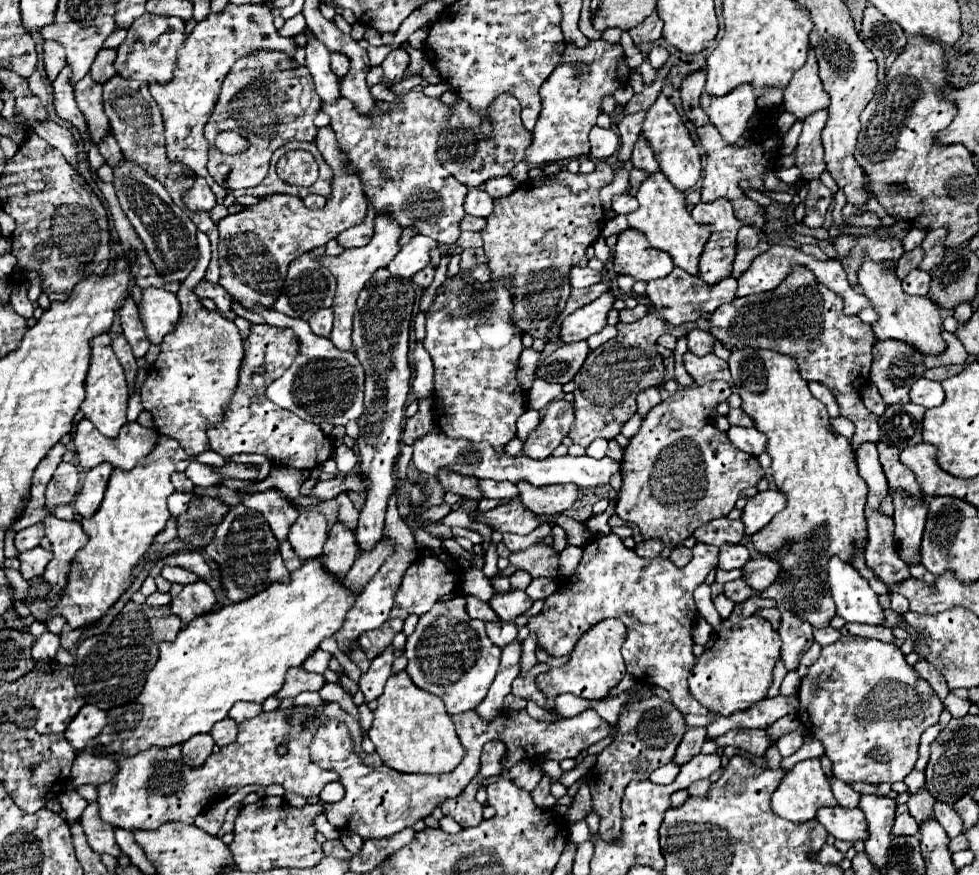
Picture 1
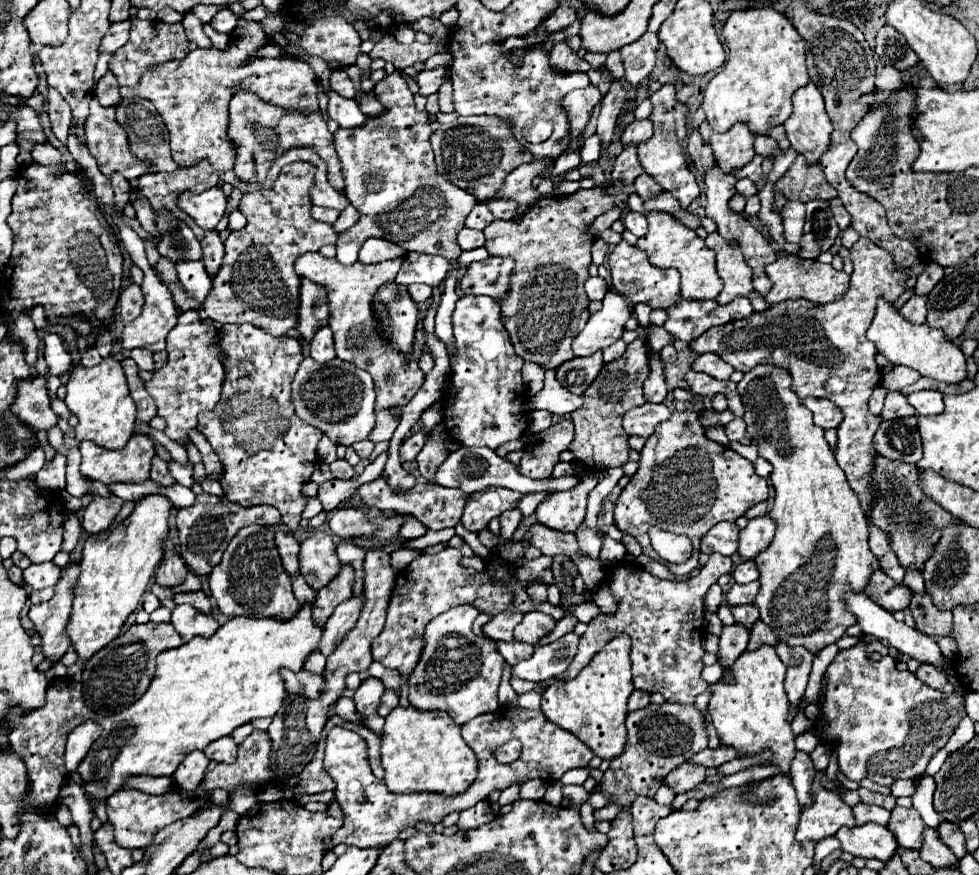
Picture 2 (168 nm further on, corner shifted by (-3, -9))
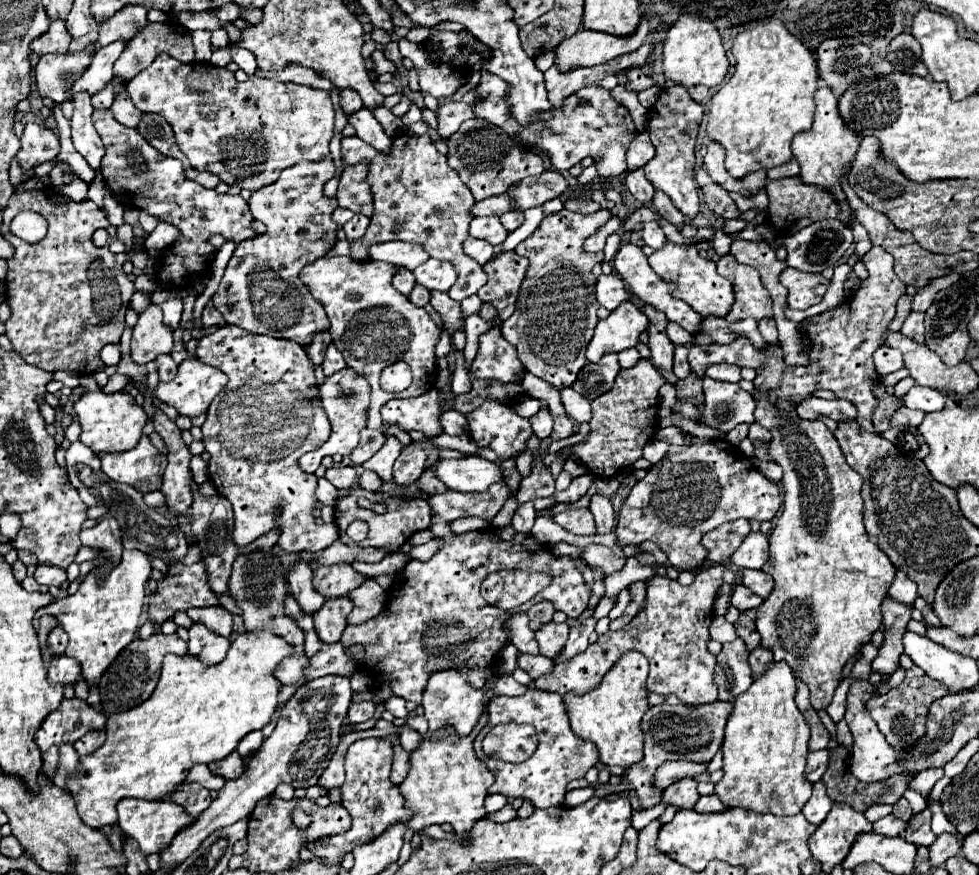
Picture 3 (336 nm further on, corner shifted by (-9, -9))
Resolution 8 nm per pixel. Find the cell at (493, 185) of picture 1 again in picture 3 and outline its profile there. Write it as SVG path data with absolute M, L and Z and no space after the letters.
M507 211L505 215L501 215L501 223L507 231L515 231L523 223L523 211Z

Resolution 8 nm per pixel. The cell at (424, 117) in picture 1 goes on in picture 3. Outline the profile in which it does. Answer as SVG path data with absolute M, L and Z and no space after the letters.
M407 131L393 137L389 153L373 149L369 143L363 143L357 135L341 139L341 153L345 163L367 163L367 181L373 195L373 215L365 235L357 241L351 241L349 257L353 261L365 261L367 249L373 243L381 241L409 241L419 243L431 257L449 261L455 265L457 283L451 287L449 295L455 301L461 301L481 285L487 283L487 274L483 267L463 253L463 239L469 235L469 223L473 219L471 207L477 203L469 187L457 179L457 173L447 165L447 157L439 153L429 135L411 135Z

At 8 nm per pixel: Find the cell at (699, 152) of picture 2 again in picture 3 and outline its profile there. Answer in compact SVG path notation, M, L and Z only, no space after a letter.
M701 167L697 171L695 179L697 179L697 183L699 183L701 191L703 191L703 197L705 197L707 207L713 213L721 215L723 219L737 219L739 217L741 211L737 209L737 205L733 203L733 199L727 195L727 191L723 187L711 181L711 177L709 177L709 173L707 173L705 167Z

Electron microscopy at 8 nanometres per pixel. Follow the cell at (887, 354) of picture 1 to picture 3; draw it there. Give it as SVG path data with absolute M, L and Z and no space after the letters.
M897 409L891 417L891 425L913 425L917 427L923 421L925 413L923 411L913 411L913 409Z

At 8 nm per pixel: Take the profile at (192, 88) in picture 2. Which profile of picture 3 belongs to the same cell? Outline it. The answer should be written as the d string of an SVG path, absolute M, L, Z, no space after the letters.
M157 55L157 59L145 69L141 71L139 75L135 75L135 79L131 79L127 83L127 93L131 97L131 101L135 103L135 107L139 111L155 111L159 115L165 117L165 121L173 127L175 131L175 139L177 139L177 145L179 149L183 151L183 155L189 159L191 167L195 167L197 171L209 171L209 167L213 167L213 163L219 163L219 161L231 161L231 159L239 159L239 157L259 157L261 155L261 135L263 135L263 141L265 141L265 147L267 145L295 145L295 153L299 153L299 161L319 161L323 157L329 155L329 141L333 137L333 105L331 105L331 97L327 91L321 91L321 89L313 89L313 87L307 87L307 85L297 85L297 83L279 83L279 81L271 81L271 79L263 79L263 77L249 77L245 83L239 83L235 79L235 75L227 69L227 67L213 67L209 63L181 63L169 55Z

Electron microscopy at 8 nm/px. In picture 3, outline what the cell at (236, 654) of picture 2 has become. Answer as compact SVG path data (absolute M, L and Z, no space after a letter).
M269 631L237 633L225 659L217 665L205 665L197 655L189 653L165 655L153 695L139 707L123 711L121 715L111 715L105 723L105 743L95 753L81 757L77 775L69 779L69 793L77 803L83 823L91 827L113 825L117 821L115 805L125 797L163 799L183 783L193 765L223 759L249 731L263 729L271 723L277 709L277 693L281 691L281 683L273 673L279 661L289 655L293 655L293 645Z

